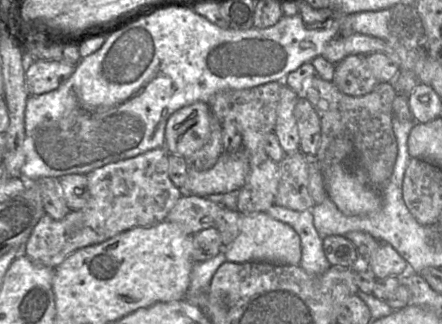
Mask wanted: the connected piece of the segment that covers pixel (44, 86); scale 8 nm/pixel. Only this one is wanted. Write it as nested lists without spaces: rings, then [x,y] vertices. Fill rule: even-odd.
[[[35,60],[25,72],[29,95],[41,95],[57,89],[74,73],[75,67],[61,61]]]

